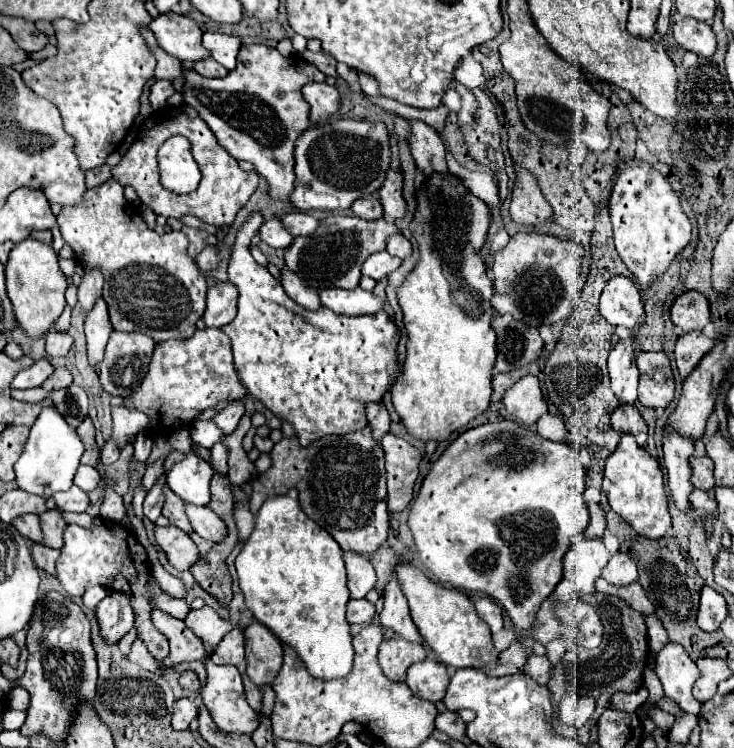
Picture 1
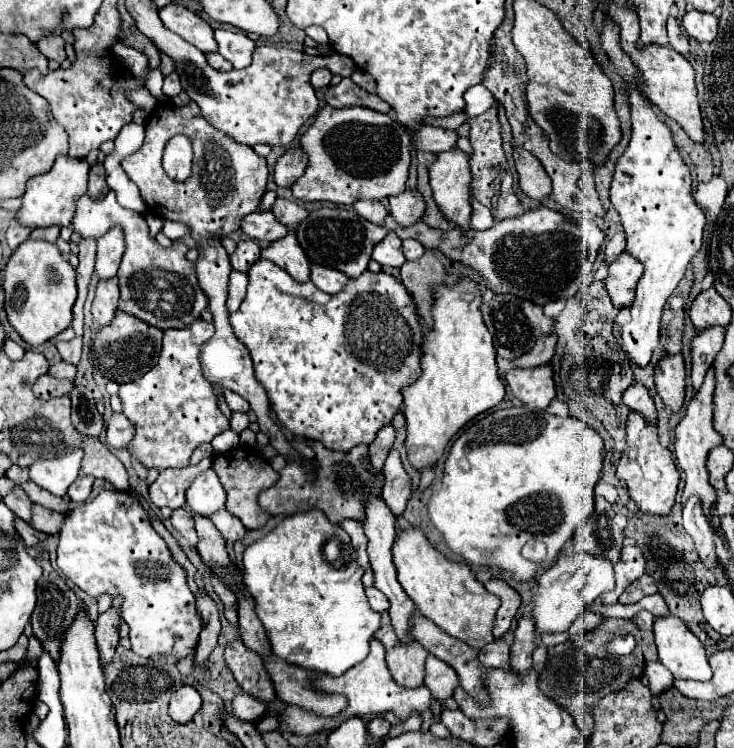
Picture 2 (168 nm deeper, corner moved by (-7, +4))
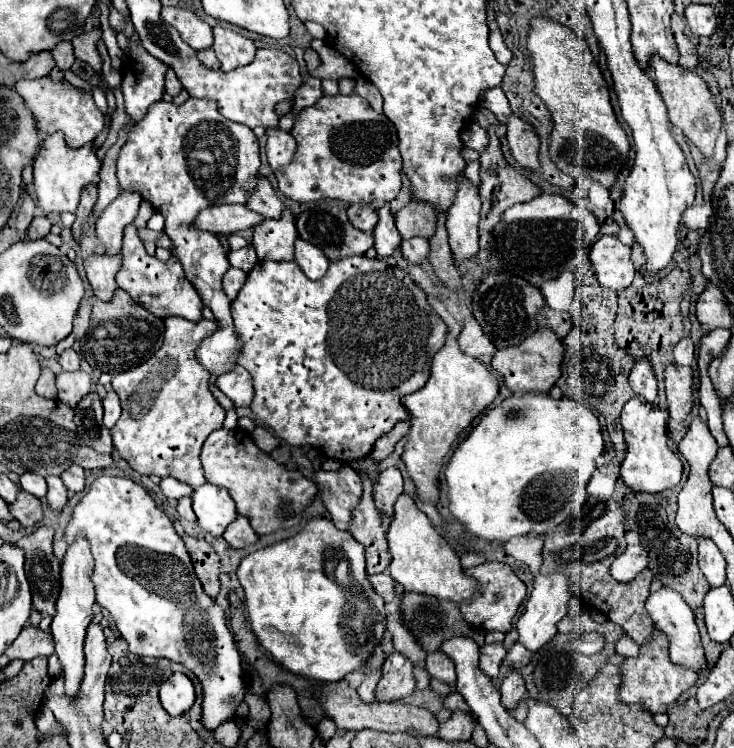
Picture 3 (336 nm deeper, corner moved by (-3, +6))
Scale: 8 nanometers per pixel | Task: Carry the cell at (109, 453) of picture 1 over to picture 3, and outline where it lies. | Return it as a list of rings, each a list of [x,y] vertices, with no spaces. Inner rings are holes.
[[[108,390],[106,398],[102,402],[104,402],[104,424],[108,428],[112,428],[116,424],[116,420],[120,418],[120,400],[118,400],[118,394],[114,390]]]

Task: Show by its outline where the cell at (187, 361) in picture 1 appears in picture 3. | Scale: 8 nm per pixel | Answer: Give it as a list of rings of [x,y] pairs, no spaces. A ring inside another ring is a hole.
[[[178,316],[164,318],[164,344],[144,364],[120,372],[112,378],[112,388],[120,396],[122,416],[112,428],[118,454],[140,474],[172,476],[190,488],[206,484],[200,464],[200,444],[204,436],[222,428],[224,408],[208,388],[210,374],[196,358],[196,348],[216,332],[214,320],[190,322]]]

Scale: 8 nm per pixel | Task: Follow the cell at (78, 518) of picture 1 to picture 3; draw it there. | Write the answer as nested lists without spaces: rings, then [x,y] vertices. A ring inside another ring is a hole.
[[[26,472],[21,475],[20,484],[24,491],[34,494],[36,498],[46,496],[46,480],[42,476],[36,476],[34,472]]]

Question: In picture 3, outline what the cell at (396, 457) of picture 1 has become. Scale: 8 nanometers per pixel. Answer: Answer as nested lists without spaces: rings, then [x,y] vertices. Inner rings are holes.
[[[386,468],[384,472],[380,472],[374,488],[376,490],[372,492],[372,496],[374,496],[376,508],[380,512],[384,512],[386,516],[392,516],[394,514],[392,506],[394,506],[396,498],[402,494],[402,476],[400,476],[398,468]]]

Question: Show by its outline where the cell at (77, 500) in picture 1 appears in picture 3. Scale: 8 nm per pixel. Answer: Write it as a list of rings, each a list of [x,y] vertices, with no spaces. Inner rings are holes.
[[[70,466],[68,470],[62,472],[60,478],[68,490],[72,490],[72,492],[84,490],[84,468],[82,466]]]

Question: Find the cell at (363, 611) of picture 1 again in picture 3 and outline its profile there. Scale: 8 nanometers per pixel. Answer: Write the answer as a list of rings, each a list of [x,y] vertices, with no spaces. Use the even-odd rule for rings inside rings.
[[[380,572],[380,574],[372,574],[370,576],[372,586],[376,588],[376,592],[384,598],[384,602],[392,602],[398,594],[398,586],[396,580],[388,574],[388,572]]]

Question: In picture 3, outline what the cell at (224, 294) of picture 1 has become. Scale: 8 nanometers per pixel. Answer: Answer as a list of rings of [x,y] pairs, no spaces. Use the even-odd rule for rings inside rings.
[[[228,268],[228,272],[224,274],[224,292],[230,300],[236,298],[240,288],[244,286],[244,280],[246,280],[246,274],[240,268]]]

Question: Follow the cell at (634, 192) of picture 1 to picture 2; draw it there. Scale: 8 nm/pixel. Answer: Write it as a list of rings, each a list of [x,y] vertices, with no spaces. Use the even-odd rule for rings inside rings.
[[[604,20],[600,38],[630,90],[632,140],[614,166],[610,202],[620,214],[626,232],[626,252],[644,264],[644,276],[636,286],[630,320],[622,326],[622,350],[638,368],[646,368],[660,344],[662,308],[682,280],[688,262],[702,246],[706,218],[692,198],[692,176],[680,158],[680,150],[672,142],[668,126],[658,120],[650,108],[650,100],[646,100],[636,88],[636,68],[632,68],[630,58],[620,50],[620,46],[616,46],[616,26]]]

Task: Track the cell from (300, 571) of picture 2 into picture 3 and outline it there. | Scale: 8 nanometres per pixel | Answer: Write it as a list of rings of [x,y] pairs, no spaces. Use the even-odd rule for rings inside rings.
[[[312,518],[300,534],[248,554],[238,566],[238,580],[244,588],[248,620],[258,644],[278,666],[292,674],[318,682],[338,682],[346,674],[360,670],[382,640],[382,624],[386,618],[384,600],[376,594],[368,580],[364,546],[356,542],[348,530],[336,528],[328,518]]]

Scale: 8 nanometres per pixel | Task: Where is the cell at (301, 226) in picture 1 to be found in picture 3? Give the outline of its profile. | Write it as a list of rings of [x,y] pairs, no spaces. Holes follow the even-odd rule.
[[[258,176],[258,184],[252,192],[248,192],[246,196],[246,206],[264,216],[264,218],[280,218],[282,214],[282,208],[284,208],[284,202],[276,196],[272,184],[264,178],[264,176]]]

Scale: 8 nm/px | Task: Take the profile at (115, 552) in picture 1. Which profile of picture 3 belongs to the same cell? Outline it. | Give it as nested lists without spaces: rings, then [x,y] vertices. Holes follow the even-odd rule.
[[[96,478],[80,504],[74,508],[72,520],[66,530],[70,530],[72,536],[76,532],[84,532],[90,540],[92,556],[96,562],[92,574],[96,586],[96,602],[114,618],[122,638],[130,646],[130,652],[138,656],[168,658],[184,664],[196,674],[202,684],[202,726],[206,730],[212,732],[220,724],[230,720],[246,694],[240,654],[236,650],[234,636],[226,626],[224,610],[204,592],[194,572],[188,550],[184,548],[182,538],[176,534],[172,520],[156,506],[146,488],[128,478]]]

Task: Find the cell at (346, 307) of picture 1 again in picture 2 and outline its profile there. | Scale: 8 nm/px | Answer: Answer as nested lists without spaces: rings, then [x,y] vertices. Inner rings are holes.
[[[312,266],[312,272],[310,272],[310,278],[312,282],[326,294],[338,294],[346,288],[346,284],[350,282],[350,278],[346,274],[340,274],[338,270],[328,270],[324,266]]]

